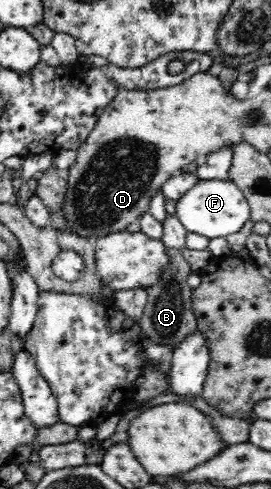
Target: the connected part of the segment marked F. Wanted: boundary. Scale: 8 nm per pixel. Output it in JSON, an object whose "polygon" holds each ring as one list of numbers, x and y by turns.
{"polygon":[[200,179,198,183,186,191,175,203,174,214,186,231,198,233,206,238,215,239,216,237,226,238,230,233,236,233,244,227,244,223,250,219,250,206,244,197,242,190,229,179]]}

